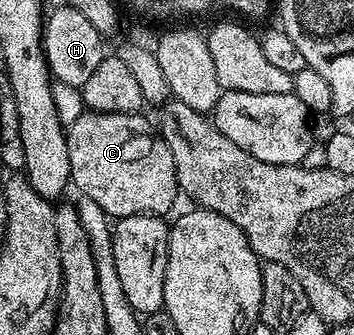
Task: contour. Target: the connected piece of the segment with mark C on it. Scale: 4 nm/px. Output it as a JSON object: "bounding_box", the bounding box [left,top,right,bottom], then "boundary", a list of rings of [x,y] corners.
{"bounding_box":[68,113,180,219],"boundary":[[[85,113],[77,118],[76,123],[68,127],[68,161],[70,162],[70,182],[83,195],[87,195],[100,205],[110,217],[123,219],[129,215],[165,216],[166,210],[180,195],[178,179],[174,175],[174,162],[168,145],[157,130],[150,128],[145,114],[100,115]]]}

